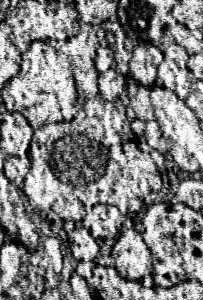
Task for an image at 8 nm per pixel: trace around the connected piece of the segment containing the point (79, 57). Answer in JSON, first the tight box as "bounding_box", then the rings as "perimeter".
{"bounding_box":[59,25,97,99],"perimeter":[[[81,25],[81,31],[63,41],[59,51],[71,61],[71,71],[75,79],[77,97],[93,99],[97,95],[97,71],[95,71],[95,47],[97,47],[97,35],[93,25]]]}

